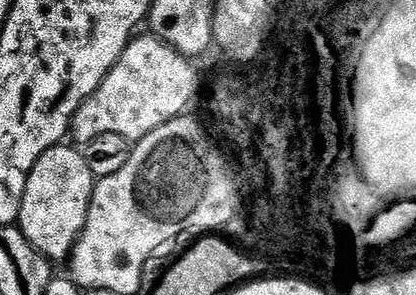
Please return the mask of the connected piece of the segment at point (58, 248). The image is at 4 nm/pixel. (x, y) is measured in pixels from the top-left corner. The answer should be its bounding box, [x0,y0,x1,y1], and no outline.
[17,145,97,264]

